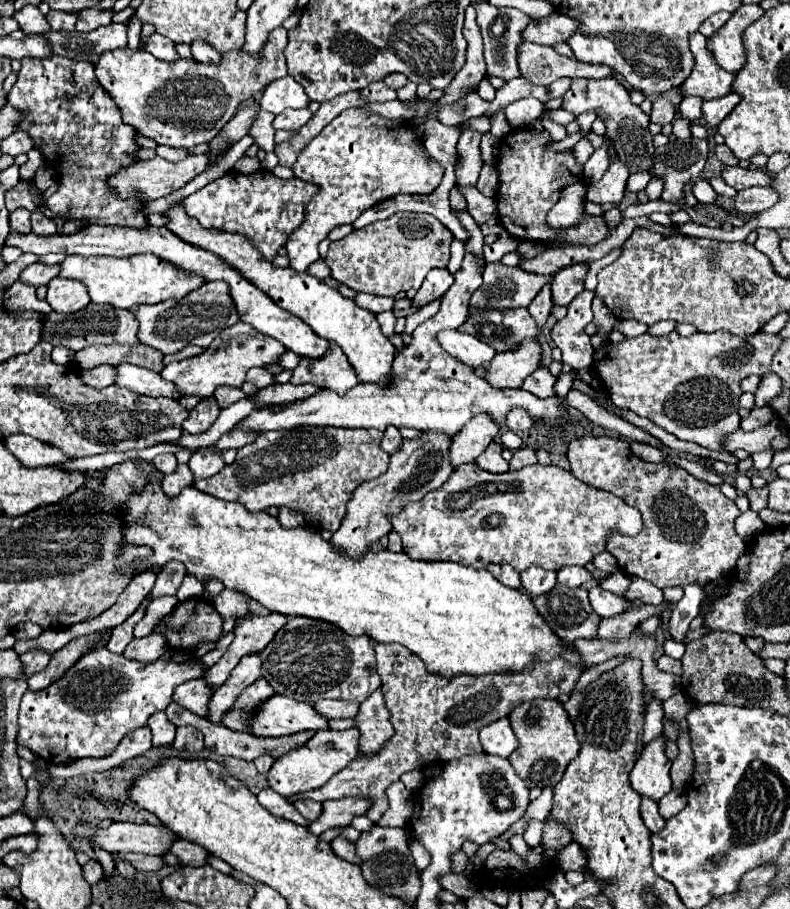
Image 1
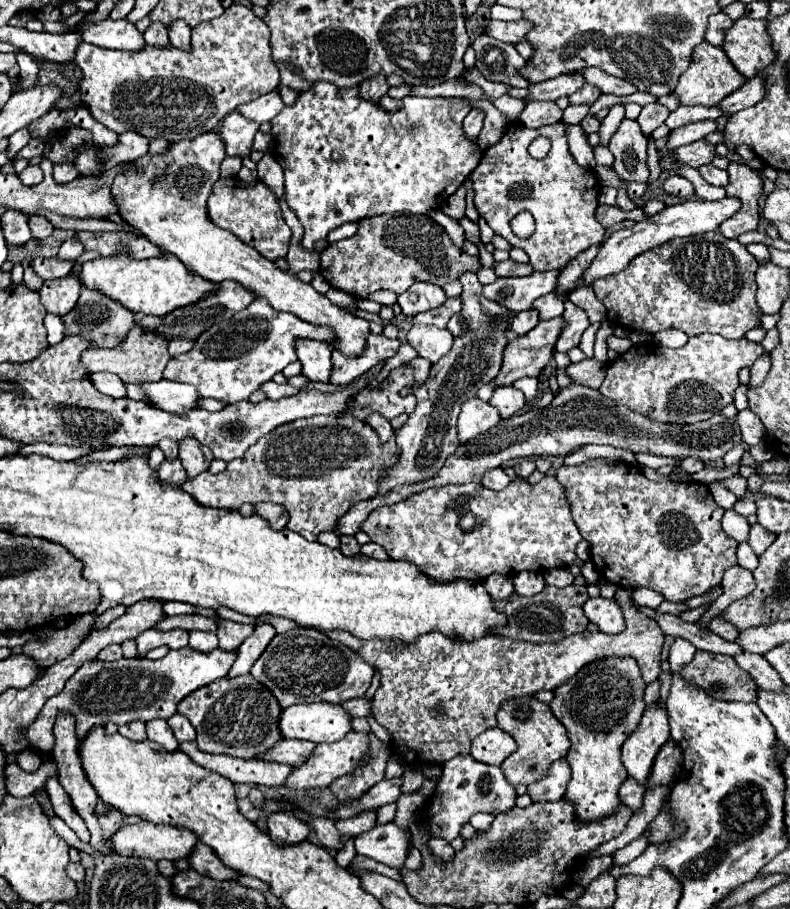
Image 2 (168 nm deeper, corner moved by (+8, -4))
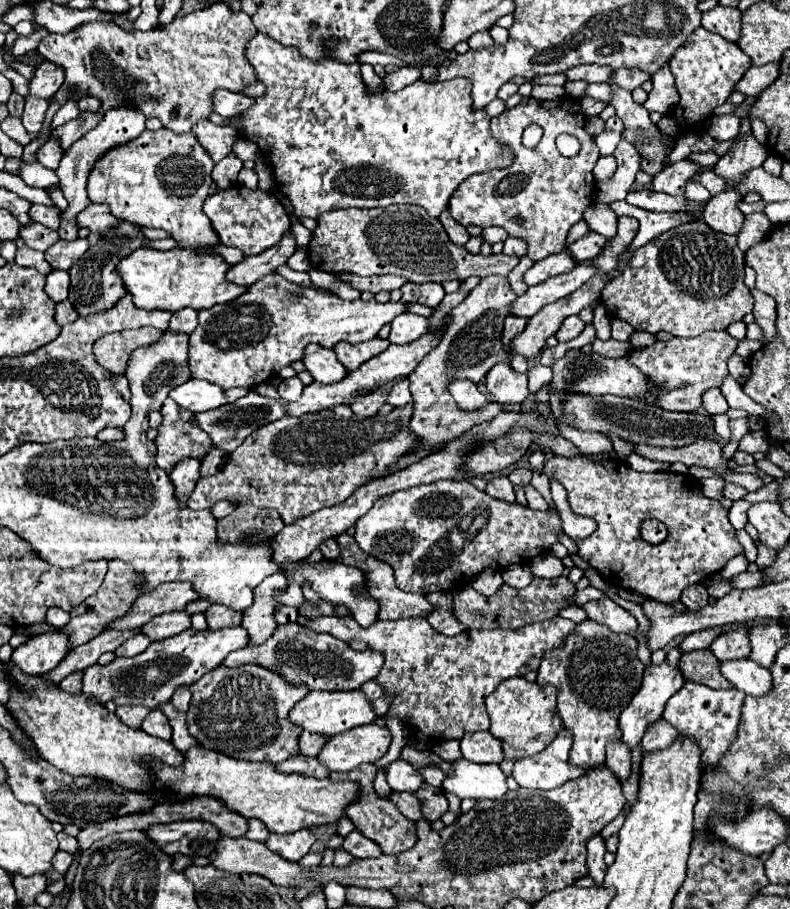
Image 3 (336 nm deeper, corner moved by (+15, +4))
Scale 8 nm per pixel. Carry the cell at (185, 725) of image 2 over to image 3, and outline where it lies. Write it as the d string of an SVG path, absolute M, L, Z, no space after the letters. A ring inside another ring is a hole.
M187 686L179 688L179 690L175 692L175 696L173 696L173 704L175 704L175 708L177 708L179 712L187 712L189 700L191 700L191 692L189 692Z

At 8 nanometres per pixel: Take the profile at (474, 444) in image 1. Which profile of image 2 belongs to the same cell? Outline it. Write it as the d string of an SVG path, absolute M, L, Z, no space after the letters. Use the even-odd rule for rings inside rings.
M470 398L460 410L458 416L458 436L460 442L476 438L480 432L486 432L488 428L496 426L500 422L500 414L494 406L480 398Z

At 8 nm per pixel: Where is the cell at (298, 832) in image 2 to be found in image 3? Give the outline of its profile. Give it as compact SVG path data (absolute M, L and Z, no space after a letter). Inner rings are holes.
M303 828L301 832L291 832L289 836L277 836L275 832L269 832L265 844L271 852L277 852L279 856L283 856L285 860L291 862L299 862L311 848L311 844L315 842L313 834Z

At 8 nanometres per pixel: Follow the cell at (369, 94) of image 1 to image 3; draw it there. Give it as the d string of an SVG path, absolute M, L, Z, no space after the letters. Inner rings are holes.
M403 66L403 68L397 68L395 72L387 74L383 80L385 80L387 90L393 90L395 92L395 90L403 90L405 86L417 82L419 76L421 76L419 68L407 68L407 66Z

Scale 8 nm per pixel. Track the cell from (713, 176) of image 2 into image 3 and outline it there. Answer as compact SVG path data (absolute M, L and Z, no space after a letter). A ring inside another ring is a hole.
M681 160L681 162L675 162L667 168L663 168L655 178L653 178L653 184L651 188L655 188L657 192L665 192L665 194L683 194L685 192L685 182L687 178L695 176L703 166L693 162L693 160Z

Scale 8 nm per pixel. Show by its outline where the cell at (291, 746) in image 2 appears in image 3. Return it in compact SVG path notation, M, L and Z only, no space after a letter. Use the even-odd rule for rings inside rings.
M301 732L299 736L299 752L303 756L317 756L321 746L325 744L325 736L317 736L317 734L311 734L311 732Z

